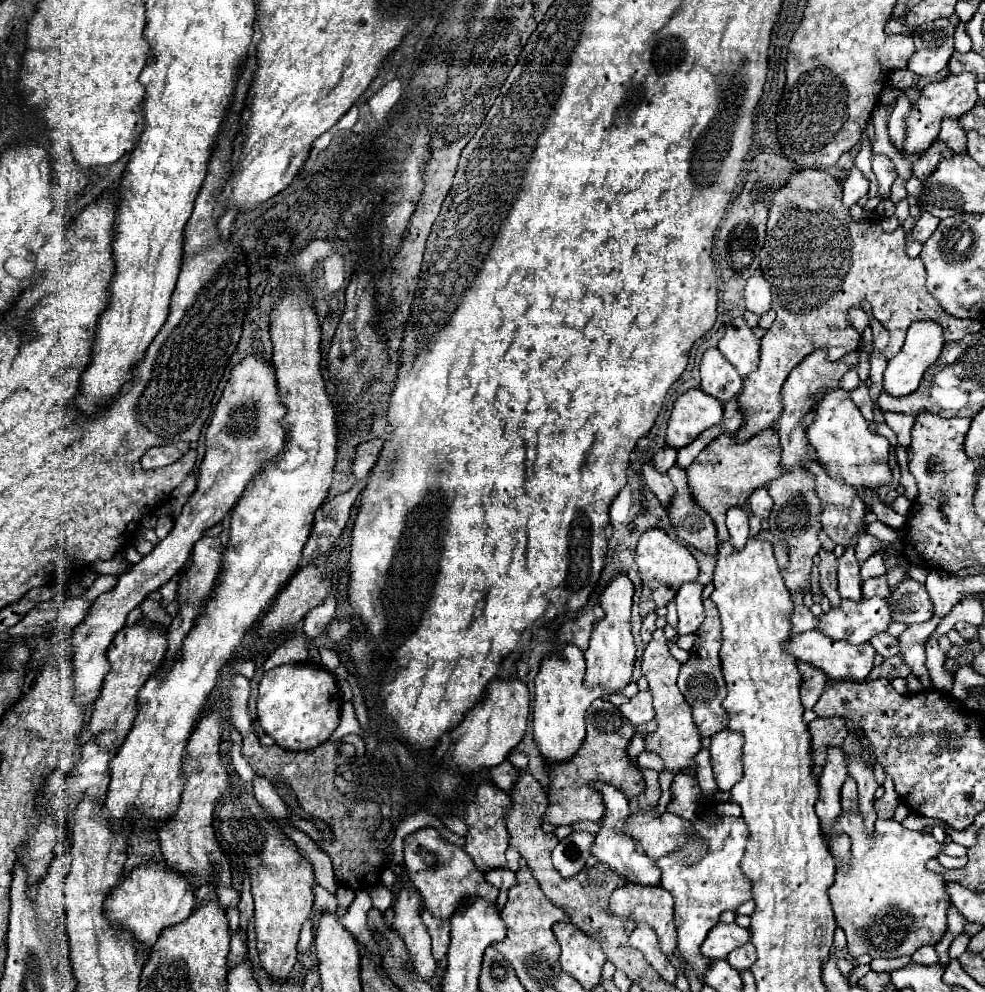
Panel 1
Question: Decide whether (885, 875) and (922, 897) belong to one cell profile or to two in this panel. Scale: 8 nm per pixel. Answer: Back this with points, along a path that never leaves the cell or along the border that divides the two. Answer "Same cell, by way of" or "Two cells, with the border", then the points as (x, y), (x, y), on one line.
Same cell, by way of (904, 889)

